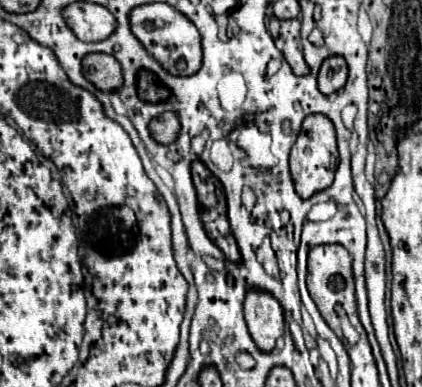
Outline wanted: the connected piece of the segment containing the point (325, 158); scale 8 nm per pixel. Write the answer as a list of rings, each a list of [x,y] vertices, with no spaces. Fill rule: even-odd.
[[[322,113],[308,115],[304,119],[300,135],[290,151],[290,173],[294,179],[296,193],[302,199],[308,199],[314,193],[330,187],[334,181],[336,167],[338,167],[338,149],[336,149],[336,131],[334,131],[332,121]]]

